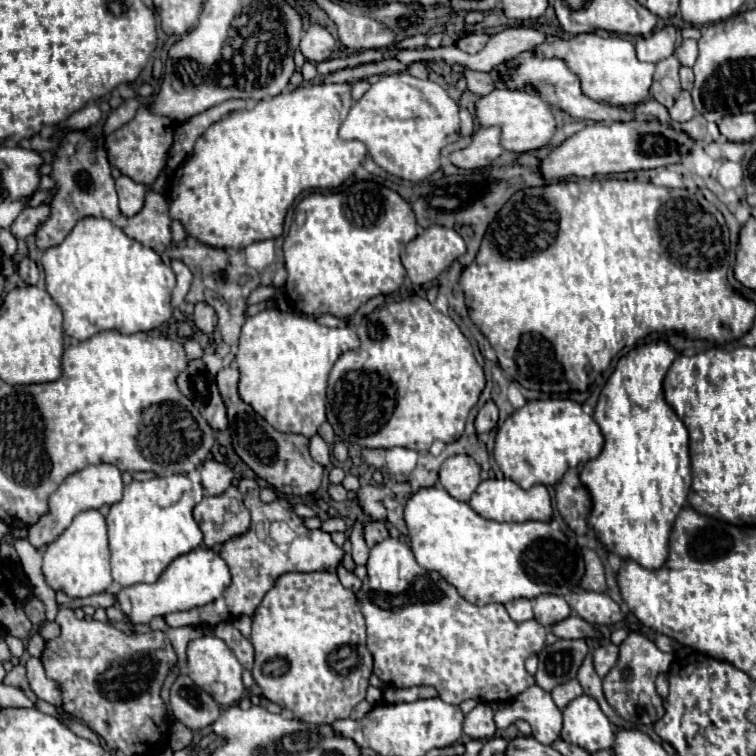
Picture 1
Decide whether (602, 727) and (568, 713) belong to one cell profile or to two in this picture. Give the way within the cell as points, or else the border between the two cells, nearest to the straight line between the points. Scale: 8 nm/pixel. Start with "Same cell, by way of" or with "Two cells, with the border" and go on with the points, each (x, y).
Same cell, by way of (582, 727)

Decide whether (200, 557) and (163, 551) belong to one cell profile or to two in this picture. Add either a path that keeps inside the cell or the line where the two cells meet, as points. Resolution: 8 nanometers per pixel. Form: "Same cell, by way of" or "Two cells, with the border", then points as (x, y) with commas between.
Two cells, with the border (118, 588), (127, 588), (139, 583), (156, 582), (162, 575), (162, 572), (178, 556), (187, 554), (194, 550), (194, 548), (203, 545)

